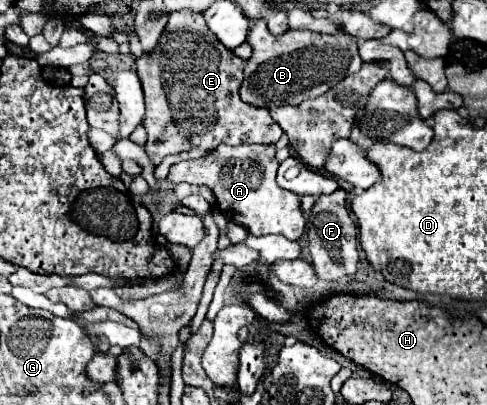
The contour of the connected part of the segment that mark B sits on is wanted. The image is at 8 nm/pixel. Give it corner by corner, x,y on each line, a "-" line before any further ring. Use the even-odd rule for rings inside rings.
254,22
248,30
246,44
252,46
252,56
244,66
244,80
240,86
240,98
256,108
292,104
298,106
308,98
318,98
326,94
332,86
340,82
340,76
354,74
360,70
362,60
358,56
358,38
348,38
346,34
316,34
308,30
288,30
280,36
272,36
266,22

